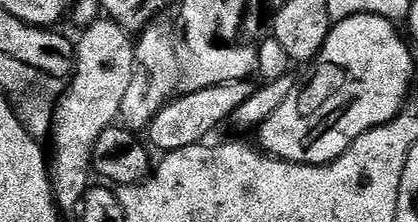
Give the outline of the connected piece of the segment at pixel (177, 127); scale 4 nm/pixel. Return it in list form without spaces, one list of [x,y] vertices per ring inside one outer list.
[[[251,80],[231,81],[222,83],[218,87],[206,87],[206,91],[194,91],[173,96],[168,104],[162,107],[162,111],[158,111],[158,115],[154,115],[150,127],[146,130],[146,137],[150,145],[150,140],[152,140],[151,148],[160,149],[159,151],[164,153],[173,153],[182,147],[207,142],[211,138],[208,136],[223,121],[227,122],[231,119],[234,111],[238,111],[238,107],[242,107],[242,103],[246,103],[246,99],[250,99],[253,88]]]

